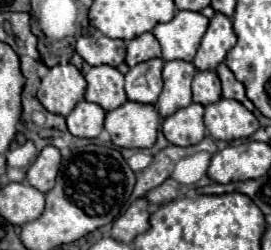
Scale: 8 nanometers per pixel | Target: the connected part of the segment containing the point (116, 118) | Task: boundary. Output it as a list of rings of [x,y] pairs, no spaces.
[[[127,101],[113,109],[105,117],[105,129],[117,147],[137,147],[147,149],[157,141],[157,131],[161,127],[159,113],[155,105]]]

